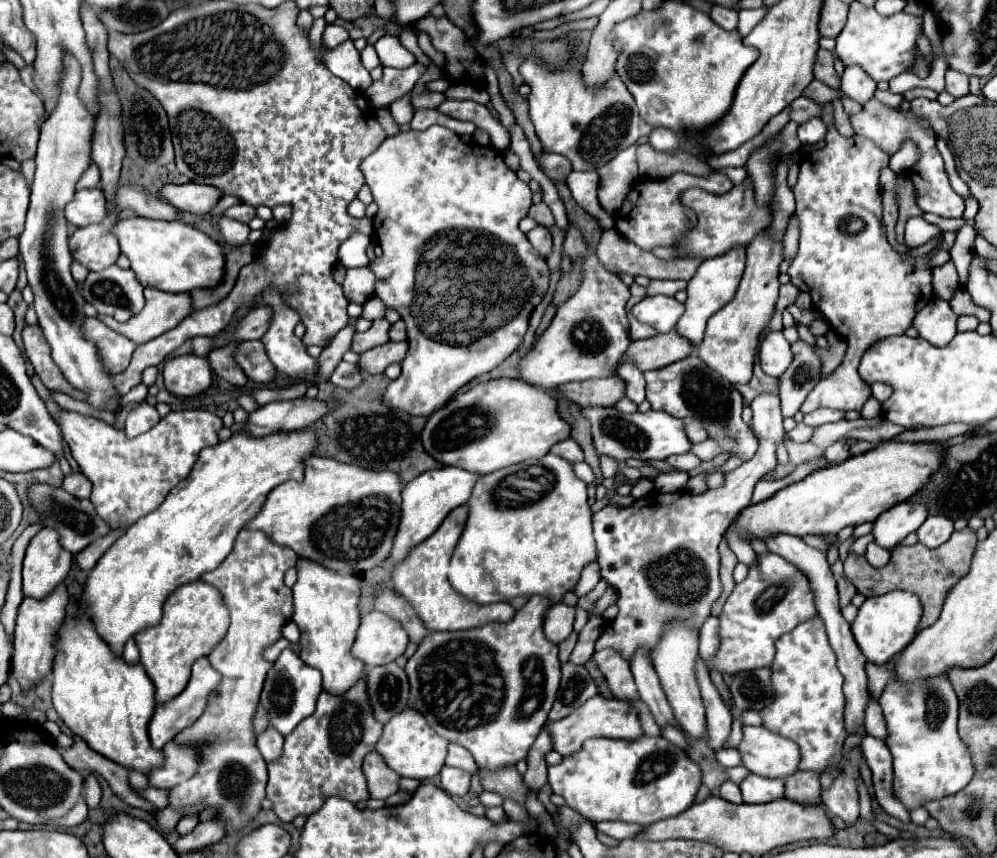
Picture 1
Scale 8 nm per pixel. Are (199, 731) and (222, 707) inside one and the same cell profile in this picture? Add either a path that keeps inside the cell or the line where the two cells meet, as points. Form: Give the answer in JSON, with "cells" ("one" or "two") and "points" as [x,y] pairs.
{"cells":"one","points":[[218,723]]}

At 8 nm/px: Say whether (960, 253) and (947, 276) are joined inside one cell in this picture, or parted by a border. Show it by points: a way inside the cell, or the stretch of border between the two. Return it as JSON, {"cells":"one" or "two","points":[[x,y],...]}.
{"cells":"two","points":[[951,261],[954,263],[955,268],[957,269],[959,275],[960,288]]}

